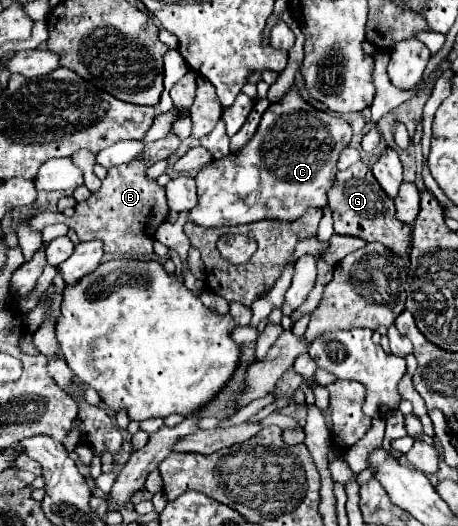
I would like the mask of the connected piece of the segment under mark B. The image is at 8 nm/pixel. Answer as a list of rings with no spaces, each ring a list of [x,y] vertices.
[[[166,137],[166,139],[158,139],[156,143],[148,143],[144,147],[144,151],[132,159],[130,163],[118,165],[114,169],[108,171],[106,179],[102,181],[102,187],[98,193],[92,193],[90,199],[78,203],[74,207],[74,215],[66,217],[64,223],[76,231],[80,241],[92,241],[92,239],[100,239],[104,243],[104,253],[118,253],[122,257],[144,257],[144,255],[152,255],[152,241],[154,241],[154,233],[152,231],[144,231],[150,217],[156,215],[160,211],[160,223],[164,223],[164,215],[168,211],[166,205],[166,195],[164,189],[156,183],[150,181],[146,177],[146,169],[160,161],[166,159],[168,155],[172,155],[178,149],[180,141],[174,137]]]

